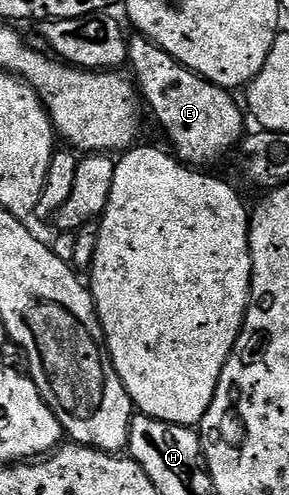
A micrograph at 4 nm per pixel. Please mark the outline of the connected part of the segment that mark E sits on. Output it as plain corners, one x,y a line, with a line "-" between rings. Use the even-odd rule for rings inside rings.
142,36
128,41
127,62
142,101
151,105
160,128
175,145
174,153
180,162
192,168
207,168
210,162
219,161
229,150
234,151
238,147
245,134
245,110
240,103
240,107
235,103
230,89
194,74
156,42

